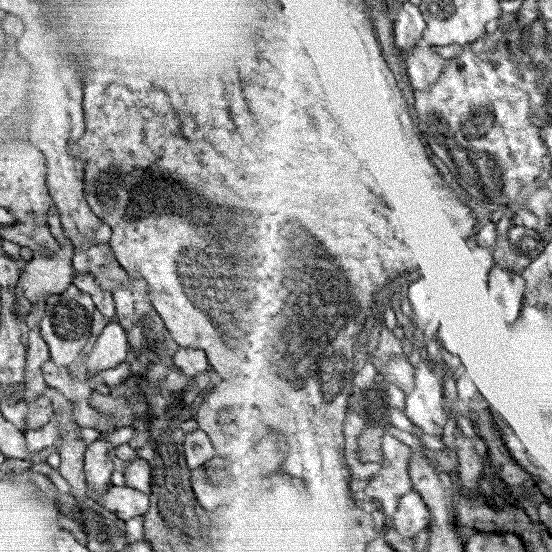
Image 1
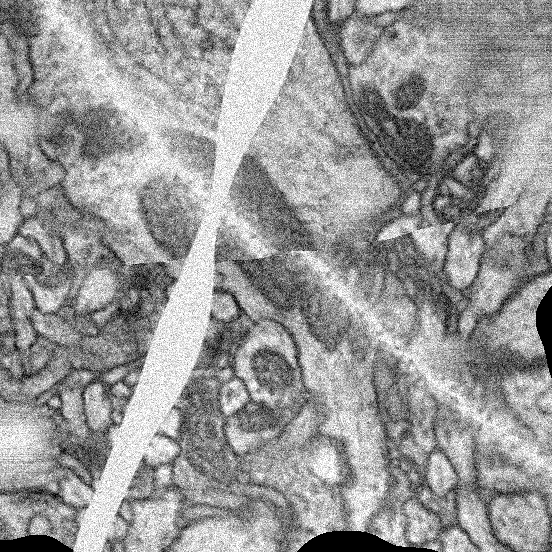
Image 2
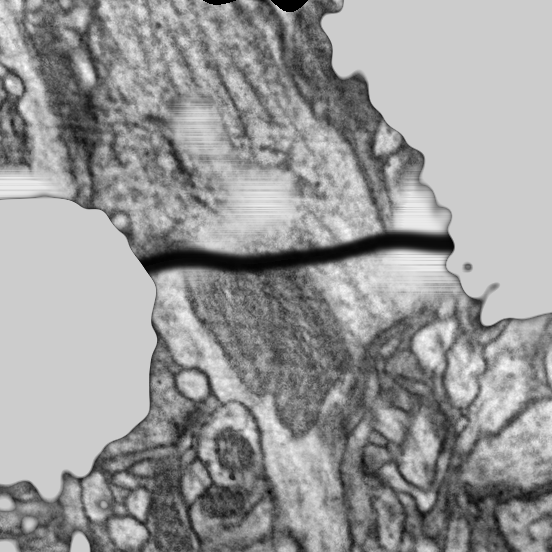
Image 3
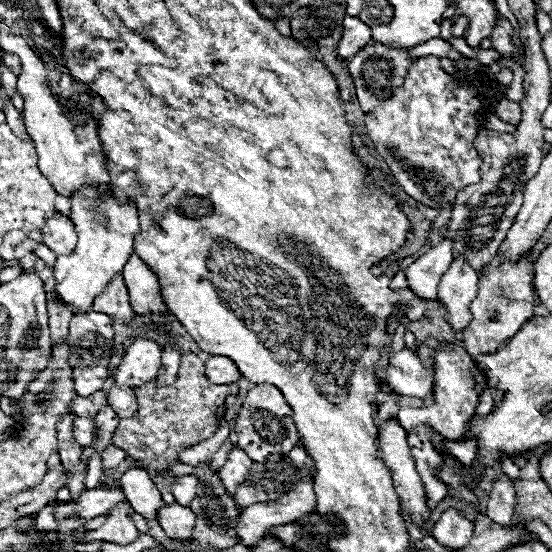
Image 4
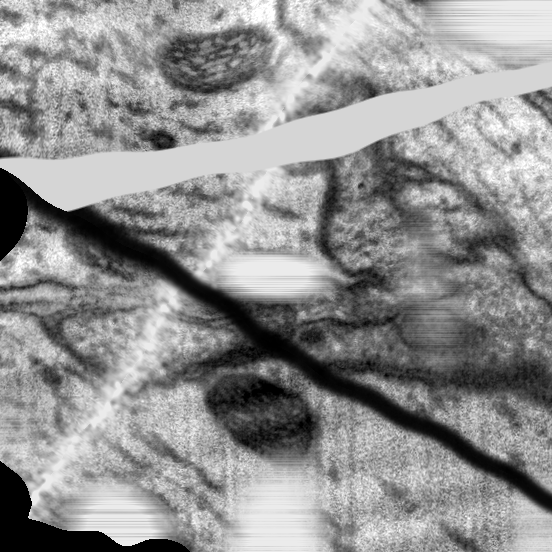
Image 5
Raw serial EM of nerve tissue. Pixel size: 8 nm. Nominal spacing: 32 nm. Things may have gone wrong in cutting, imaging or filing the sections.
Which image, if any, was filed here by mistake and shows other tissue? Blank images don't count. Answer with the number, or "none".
5

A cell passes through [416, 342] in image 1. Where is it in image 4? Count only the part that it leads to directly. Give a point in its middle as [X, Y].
[424, 276]

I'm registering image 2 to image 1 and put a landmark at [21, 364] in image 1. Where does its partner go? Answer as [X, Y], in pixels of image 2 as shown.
[7, 314]

